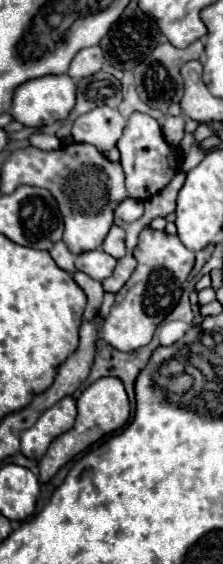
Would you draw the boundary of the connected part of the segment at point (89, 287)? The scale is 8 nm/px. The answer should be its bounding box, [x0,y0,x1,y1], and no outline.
[74,272,104,320]

